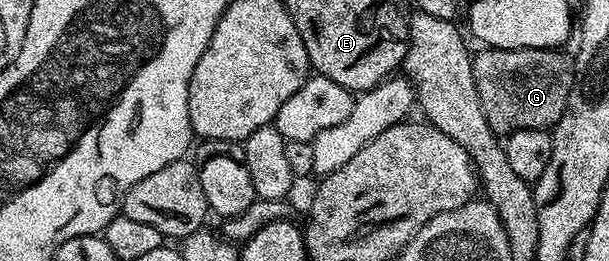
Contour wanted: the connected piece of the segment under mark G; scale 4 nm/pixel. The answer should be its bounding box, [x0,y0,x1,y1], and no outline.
[473,48,577,138]

